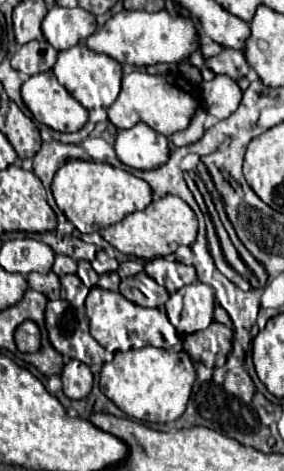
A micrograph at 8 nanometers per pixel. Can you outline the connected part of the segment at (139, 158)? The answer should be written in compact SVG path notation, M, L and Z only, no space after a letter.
M137 123L127 131L119 131L115 141L117 157L123 165L153 171L169 159L169 139L159 135L145 123Z

